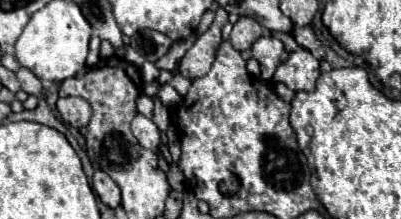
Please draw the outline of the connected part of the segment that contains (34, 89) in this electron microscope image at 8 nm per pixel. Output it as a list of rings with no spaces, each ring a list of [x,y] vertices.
[[[21,67],[21,69],[17,71],[17,79],[19,79],[19,83],[21,83],[21,89],[23,89],[27,95],[39,97],[39,95],[43,93],[43,83],[41,83],[41,79],[35,77],[29,69]]]

